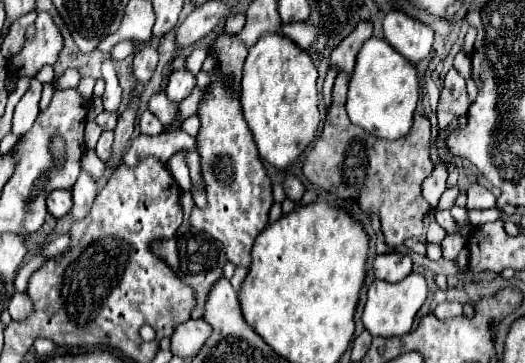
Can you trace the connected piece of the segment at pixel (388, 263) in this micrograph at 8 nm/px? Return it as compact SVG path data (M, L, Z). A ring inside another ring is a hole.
M384 253L374 259L374 277L396 283L402 281L408 273L412 273L412 259L400 253Z

